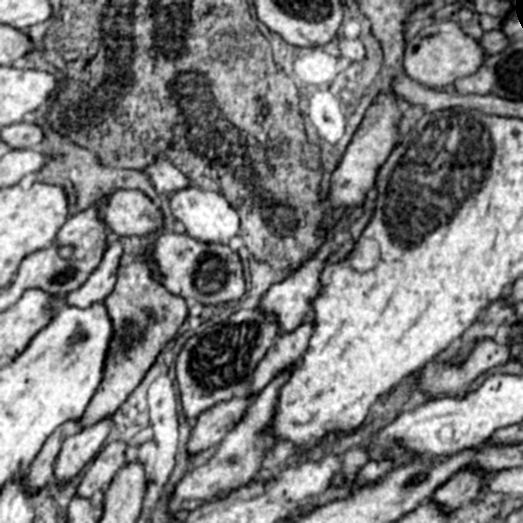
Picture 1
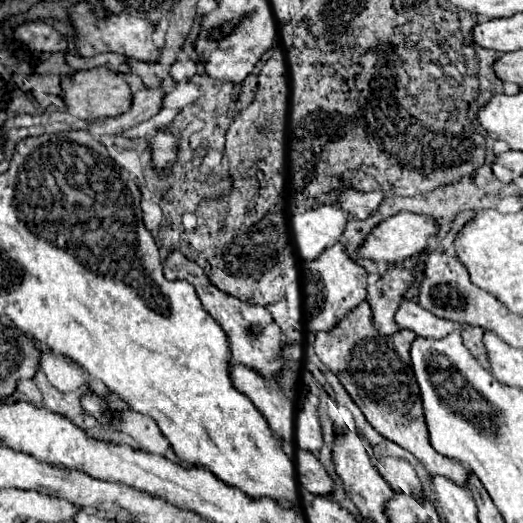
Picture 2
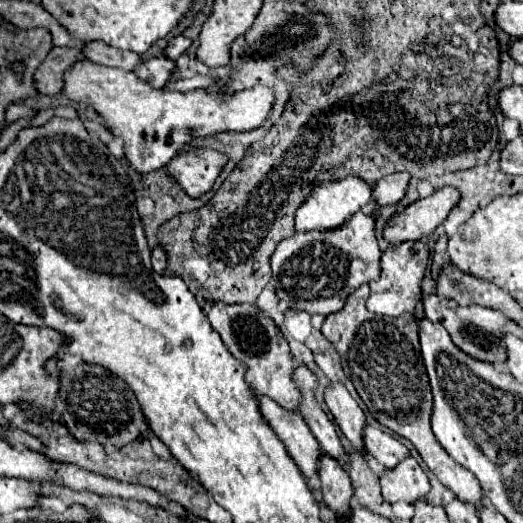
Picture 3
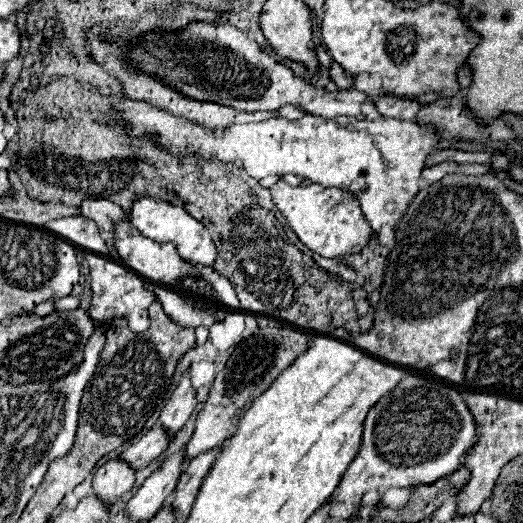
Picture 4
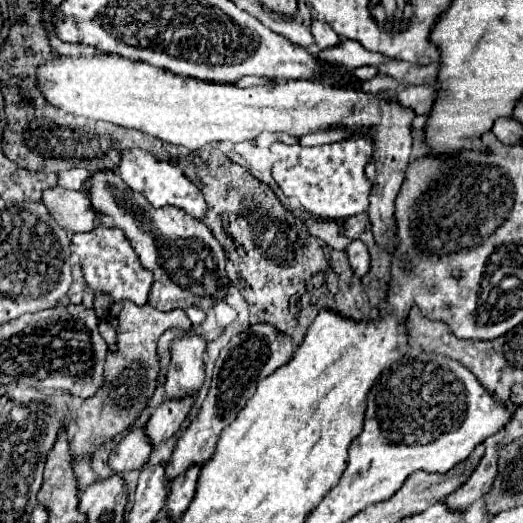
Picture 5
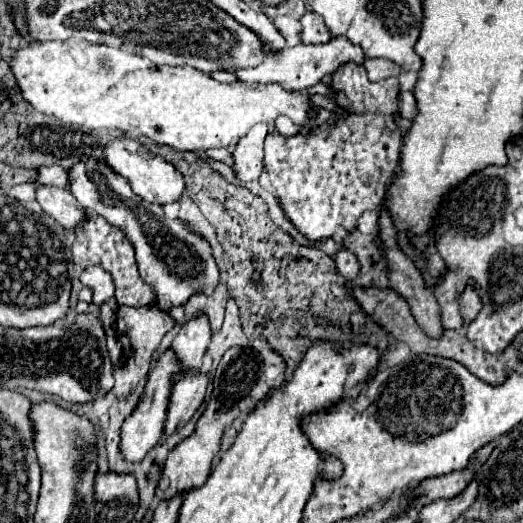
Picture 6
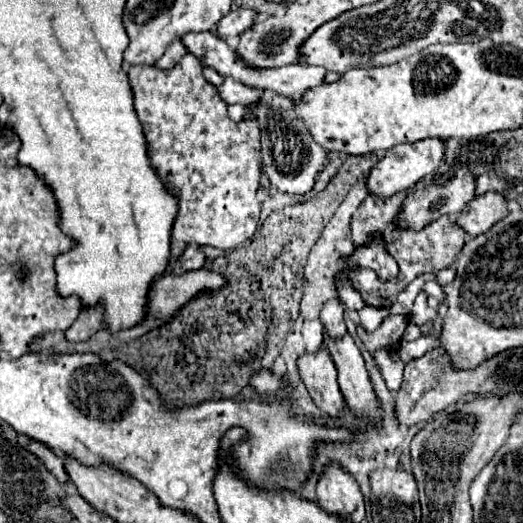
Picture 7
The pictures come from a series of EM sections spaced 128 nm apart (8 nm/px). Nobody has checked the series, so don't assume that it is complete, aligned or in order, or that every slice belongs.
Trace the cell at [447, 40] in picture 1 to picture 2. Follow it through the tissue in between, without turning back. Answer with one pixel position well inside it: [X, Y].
[93, 94]

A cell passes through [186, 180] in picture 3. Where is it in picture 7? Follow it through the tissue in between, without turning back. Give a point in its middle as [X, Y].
[212, 164]

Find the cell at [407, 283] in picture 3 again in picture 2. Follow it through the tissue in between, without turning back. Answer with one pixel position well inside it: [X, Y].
[384, 298]

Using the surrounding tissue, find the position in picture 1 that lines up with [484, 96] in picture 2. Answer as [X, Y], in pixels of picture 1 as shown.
[23, 71]

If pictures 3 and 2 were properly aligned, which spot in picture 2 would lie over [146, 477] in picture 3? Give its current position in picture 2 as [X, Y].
[162, 486]

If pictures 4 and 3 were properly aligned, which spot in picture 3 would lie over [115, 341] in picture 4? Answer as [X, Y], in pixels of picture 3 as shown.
[405, 331]

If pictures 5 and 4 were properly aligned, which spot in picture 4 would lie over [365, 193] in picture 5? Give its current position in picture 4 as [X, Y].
[363, 236]

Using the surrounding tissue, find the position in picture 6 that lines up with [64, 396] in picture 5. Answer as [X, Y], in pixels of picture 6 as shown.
[64, 396]

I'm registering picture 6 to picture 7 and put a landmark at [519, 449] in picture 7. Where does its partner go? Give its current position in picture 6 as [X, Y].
[0, 436]

